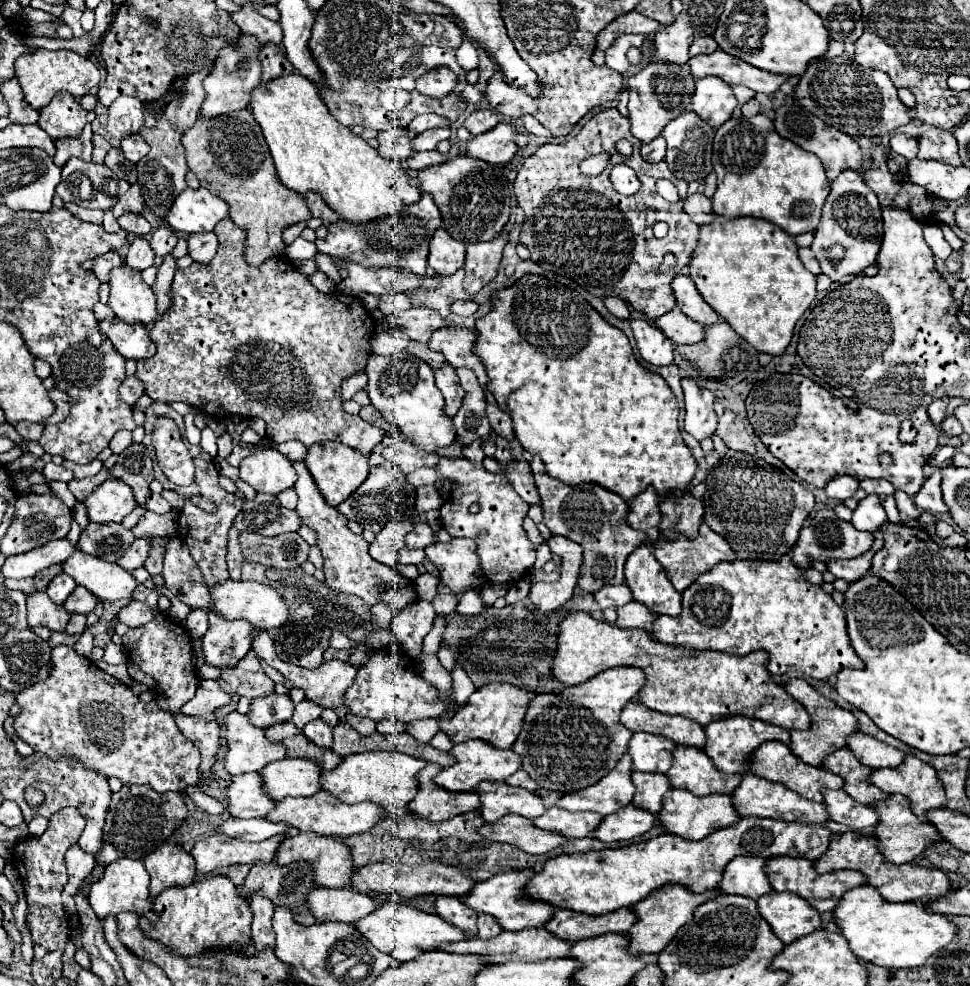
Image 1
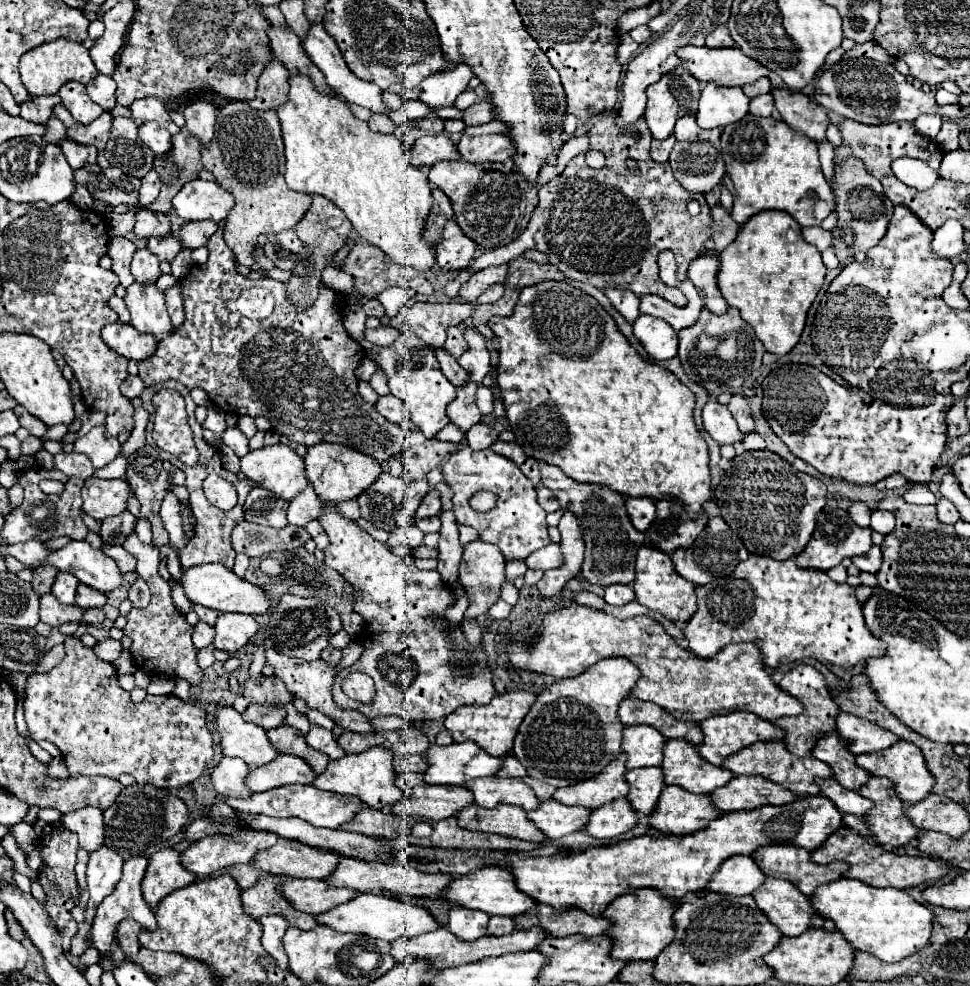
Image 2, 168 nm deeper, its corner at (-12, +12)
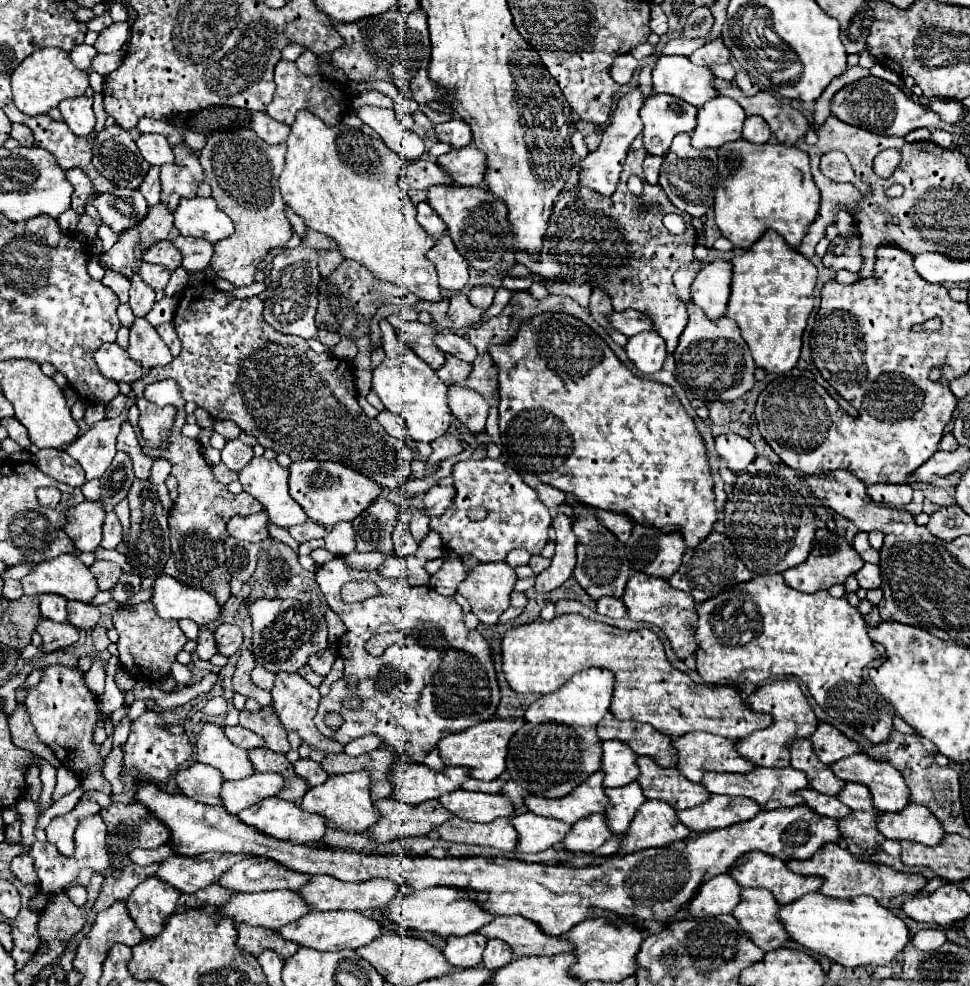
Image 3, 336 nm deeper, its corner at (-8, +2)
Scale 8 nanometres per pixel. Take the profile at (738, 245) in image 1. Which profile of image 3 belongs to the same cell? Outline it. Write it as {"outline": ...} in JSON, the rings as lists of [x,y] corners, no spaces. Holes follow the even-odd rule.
{"outline":[[[773,230],[763,234],[763,238],[755,242],[751,250],[733,258],[731,262],[733,282],[725,314],[737,320],[755,364],[765,372],[775,374],[795,368],[801,354],[801,336],[813,310],[817,268],[797,250],[791,250]]]}

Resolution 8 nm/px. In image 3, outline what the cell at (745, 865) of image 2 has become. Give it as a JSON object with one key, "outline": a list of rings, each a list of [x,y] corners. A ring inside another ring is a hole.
{"outline":[[[719,874],[699,888],[695,898],[689,902],[687,910],[693,918],[703,918],[703,914],[731,914],[739,902],[739,894],[741,888],[735,886],[735,880],[729,874]]]}

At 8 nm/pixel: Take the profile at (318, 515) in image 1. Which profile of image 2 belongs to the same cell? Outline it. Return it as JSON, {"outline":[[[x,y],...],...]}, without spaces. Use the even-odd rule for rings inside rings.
{"outline":[[[323,504],[323,514],[319,516],[319,524],[329,536],[329,546],[323,550],[325,564],[343,574],[355,590],[361,590],[355,612],[367,620],[367,636],[371,640],[361,658],[337,674],[333,686],[335,702],[341,708],[359,710],[367,718],[397,714],[409,724],[415,720],[441,720],[463,704],[489,704],[495,688],[485,652],[483,648],[471,648],[463,632],[455,632],[441,616],[455,600],[437,570],[419,570],[411,556],[395,556],[387,544],[377,542],[331,506],[335,504]],[[349,672],[365,672],[375,680],[373,702],[355,702],[343,692],[341,686]]]}

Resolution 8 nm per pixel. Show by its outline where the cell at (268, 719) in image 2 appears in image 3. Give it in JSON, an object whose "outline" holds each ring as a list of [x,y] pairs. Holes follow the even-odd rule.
{"outline":[[[225,726],[225,734],[227,734],[229,742],[233,742],[235,746],[245,748],[245,750],[263,746],[263,738],[259,738],[257,734],[251,734],[251,730],[247,730],[247,728],[243,728],[243,726],[233,726],[233,728]]]}

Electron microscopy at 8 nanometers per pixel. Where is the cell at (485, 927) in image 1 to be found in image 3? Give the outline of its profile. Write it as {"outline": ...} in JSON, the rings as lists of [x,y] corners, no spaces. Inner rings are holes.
{"outline":[[[489,940],[485,954],[483,954],[483,966],[489,970],[499,970],[503,966],[507,966],[513,960],[511,948],[505,946],[505,942],[499,940]]]}

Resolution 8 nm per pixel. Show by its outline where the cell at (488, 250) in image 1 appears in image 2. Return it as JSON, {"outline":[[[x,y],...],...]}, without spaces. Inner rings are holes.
{"outline":[[[503,264],[503,266],[489,266],[489,268],[485,268],[485,270],[475,272],[475,274],[459,288],[459,296],[461,296],[465,302],[475,302],[475,298],[481,296],[491,284],[503,282],[505,276],[507,276],[507,270],[509,270],[509,266]]]}

